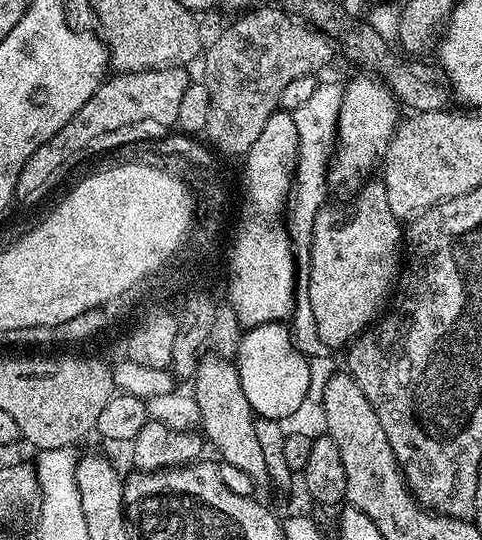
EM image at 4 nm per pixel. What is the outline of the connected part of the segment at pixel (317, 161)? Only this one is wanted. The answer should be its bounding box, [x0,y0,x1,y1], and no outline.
[286,83,343,264]

